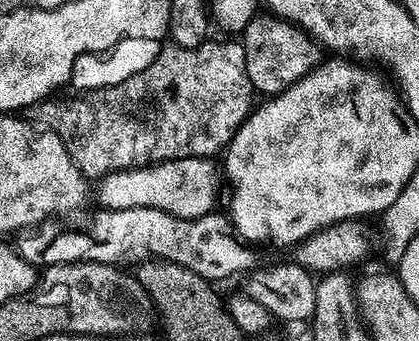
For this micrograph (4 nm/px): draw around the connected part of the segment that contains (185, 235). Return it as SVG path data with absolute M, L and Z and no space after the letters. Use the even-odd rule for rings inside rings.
M101 208L98 211L93 218L89 238L77 230L65 230L61 234L61 226L57 223L60 221L46 220L22 237L26 238L19 243L21 255L38 268L100 258L114 266L129 268L146 260L160 260L179 264L214 284L220 283L220 278L229 278L232 274L244 275L258 265L257 254L253 251L256 249L238 237L232 221L224 213L176 218L155 208Z

